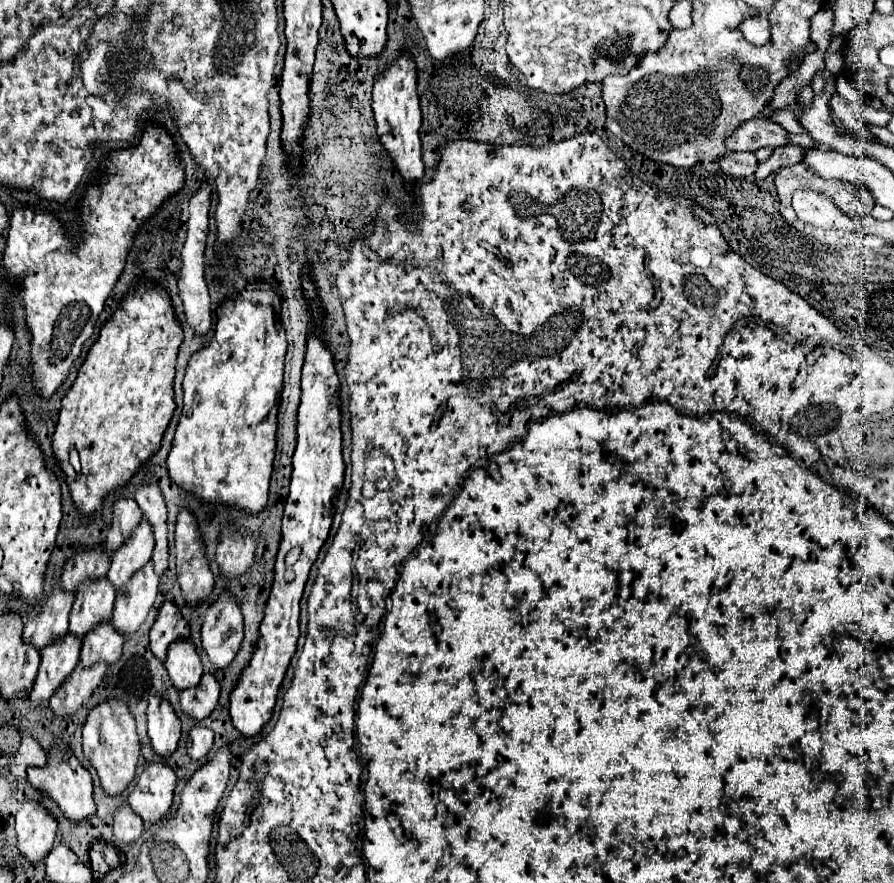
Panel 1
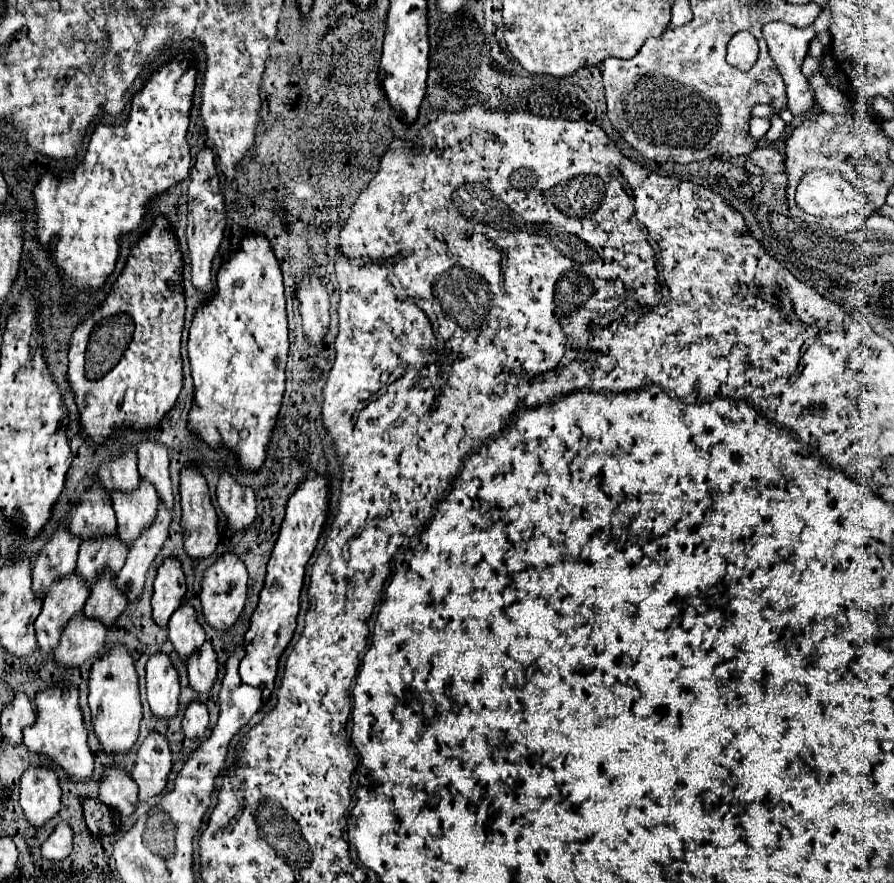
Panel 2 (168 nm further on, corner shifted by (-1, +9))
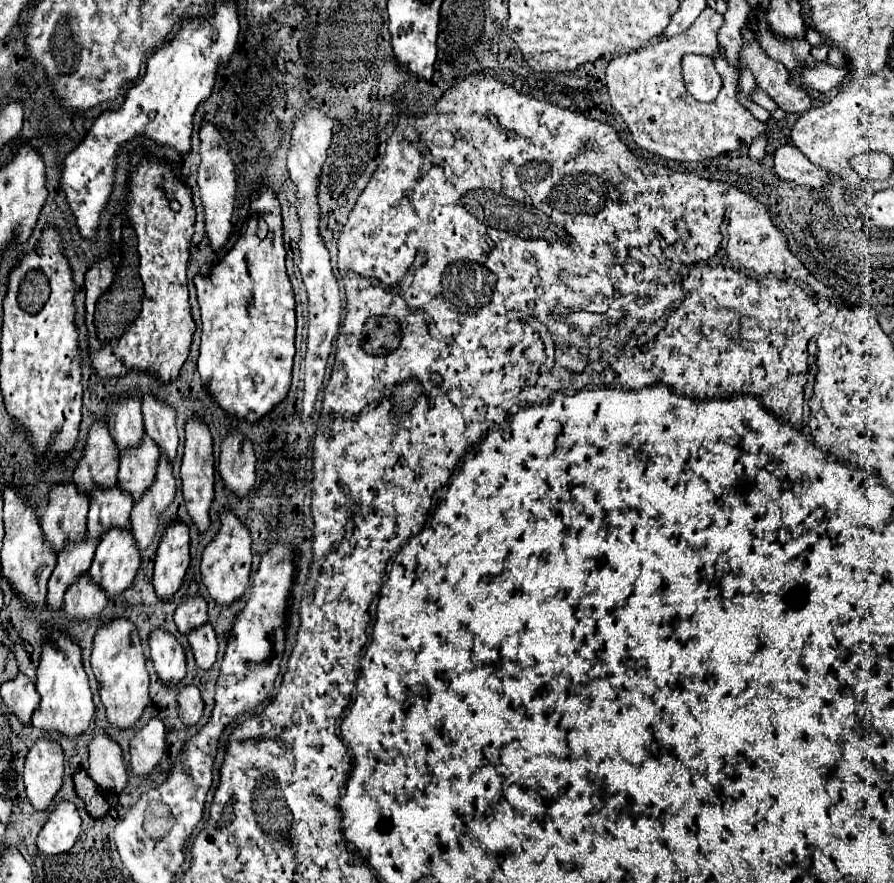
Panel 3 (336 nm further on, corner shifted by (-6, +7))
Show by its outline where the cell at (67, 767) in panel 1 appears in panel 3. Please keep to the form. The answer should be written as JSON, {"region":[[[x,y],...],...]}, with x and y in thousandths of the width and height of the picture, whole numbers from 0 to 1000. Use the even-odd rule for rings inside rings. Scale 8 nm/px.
{"region":[[[59,715],[57,724],[48,730],[46,751],[41,758],[41,783],[46,787],[44,803],[37,807],[35,819],[46,828],[66,828],[79,839],[88,839],[104,821],[106,798],[102,792],[102,780],[97,762],[91,751],[91,735],[77,726],[77,721]]]}

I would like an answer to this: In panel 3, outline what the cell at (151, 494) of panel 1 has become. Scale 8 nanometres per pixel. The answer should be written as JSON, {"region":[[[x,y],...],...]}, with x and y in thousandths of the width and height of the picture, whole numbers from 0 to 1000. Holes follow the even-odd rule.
{"region":[[[167,445],[160,450],[160,477],[162,493],[169,495],[178,508],[194,524],[198,518],[198,486],[196,486],[196,463],[187,456],[178,456]]]}

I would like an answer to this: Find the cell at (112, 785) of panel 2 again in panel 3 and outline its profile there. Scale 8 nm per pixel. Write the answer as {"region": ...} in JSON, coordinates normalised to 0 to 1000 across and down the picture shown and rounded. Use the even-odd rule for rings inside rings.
{"region":[[[109,828],[106,837],[100,841],[97,875],[117,898],[135,898],[144,887],[135,846],[124,839],[115,828]]]}

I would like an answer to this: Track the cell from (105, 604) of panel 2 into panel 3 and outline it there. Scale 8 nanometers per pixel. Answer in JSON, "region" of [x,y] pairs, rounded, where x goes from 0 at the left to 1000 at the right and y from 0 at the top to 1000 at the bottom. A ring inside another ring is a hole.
{"region":[[[124,599],[109,617],[100,653],[106,658],[106,663],[115,665],[120,678],[129,678],[133,672],[138,672],[138,667],[149,663],[155,638],[158,633],[149,604],[142,599]]]}

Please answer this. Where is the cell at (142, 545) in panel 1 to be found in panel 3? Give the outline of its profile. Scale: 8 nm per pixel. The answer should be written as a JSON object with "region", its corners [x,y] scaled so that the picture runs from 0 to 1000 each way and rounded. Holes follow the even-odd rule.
{"region":[[[160,495],[160,502],[155,506],[138,511],[135,515],[133,554],[144,558],[151,570],[173,545],[180,511],[167,495]]]}

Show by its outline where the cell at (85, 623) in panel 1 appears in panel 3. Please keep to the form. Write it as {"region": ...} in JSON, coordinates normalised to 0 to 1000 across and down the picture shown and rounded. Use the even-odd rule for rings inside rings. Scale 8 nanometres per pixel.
{"region":[[[133,552],[120,556],[106,556],[100,574],[97,590],[97,608],[113,610],[122,599],[147,599],[147,576],[149,567],[142,558],[133,556]]]}

